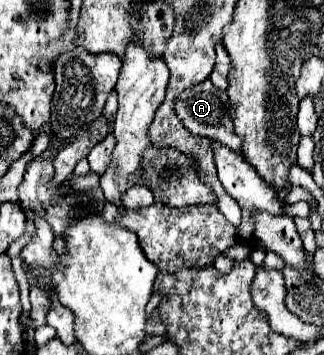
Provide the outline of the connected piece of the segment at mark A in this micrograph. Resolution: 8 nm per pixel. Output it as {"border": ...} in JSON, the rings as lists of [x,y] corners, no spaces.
{"border":[[[210,79],[202,81],[200,85],[194,85],[186,91],[182,91],[174,103],[174,109],[178,113],[178,117],[182,119],[182,123],[186,125],[186,129],[194,135],[204,135],[210,137],[218,143],[222,143],[224,147],[240,153],[242,151],[242,137],[238,137],[234,133],[234,107],[230,107],[230,97],[226,95],[226,91],[218,89],[212,85]]]}

